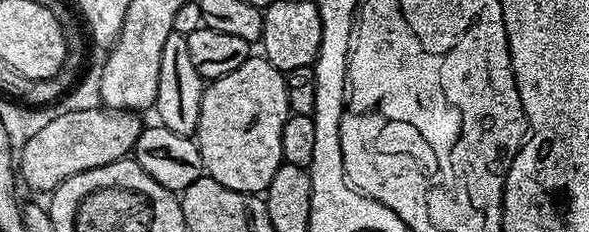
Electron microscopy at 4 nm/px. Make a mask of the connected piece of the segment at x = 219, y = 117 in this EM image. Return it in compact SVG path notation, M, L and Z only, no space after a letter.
M251 55L243 67L222 77L212 78L206 84L199 107L199 123L195 140L205 164L205 173L214 177L223 187L240 193L264 194L265 188L275 179L275 171L282 165L283 123L289 118L289 100L285 74L264 55Z

